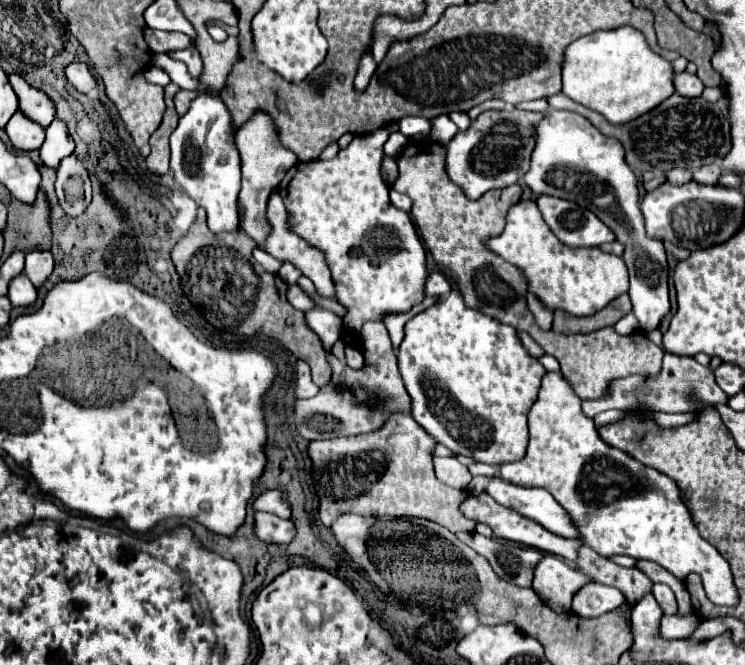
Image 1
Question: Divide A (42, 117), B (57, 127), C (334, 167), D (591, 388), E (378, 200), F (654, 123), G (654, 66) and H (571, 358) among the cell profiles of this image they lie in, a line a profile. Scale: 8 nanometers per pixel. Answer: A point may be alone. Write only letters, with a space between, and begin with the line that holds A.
A
B
C E
D H
F
G

